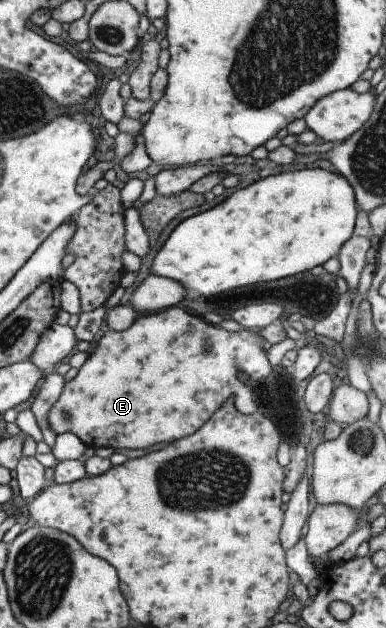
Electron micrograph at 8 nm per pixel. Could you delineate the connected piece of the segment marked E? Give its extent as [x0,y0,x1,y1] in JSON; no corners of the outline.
[46,306,272,450]

